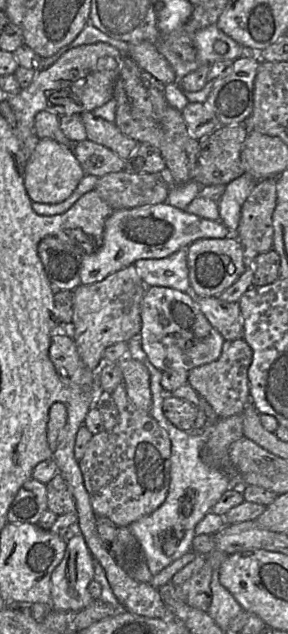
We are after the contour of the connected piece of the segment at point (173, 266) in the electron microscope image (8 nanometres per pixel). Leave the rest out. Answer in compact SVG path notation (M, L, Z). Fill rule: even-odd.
M187 249L163 259L141 259L133 265L148 287L167 287L194 295L188 277Z

